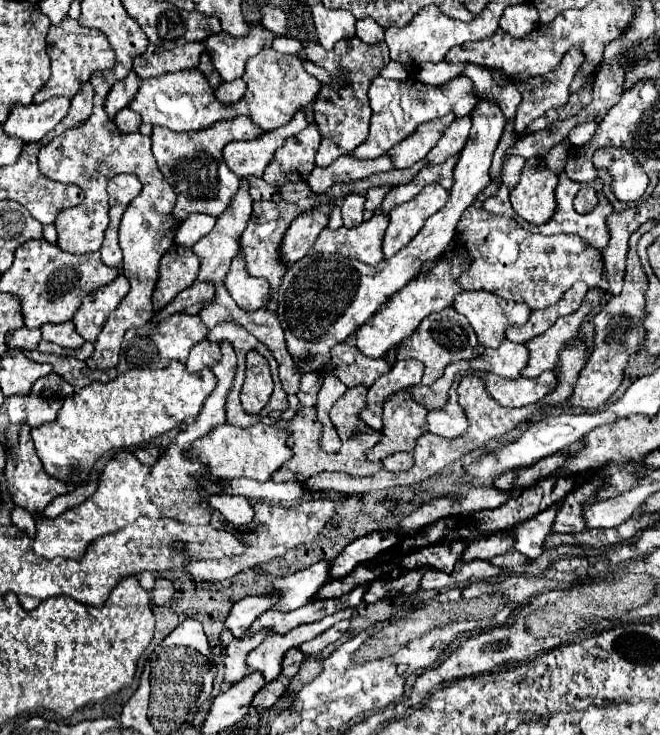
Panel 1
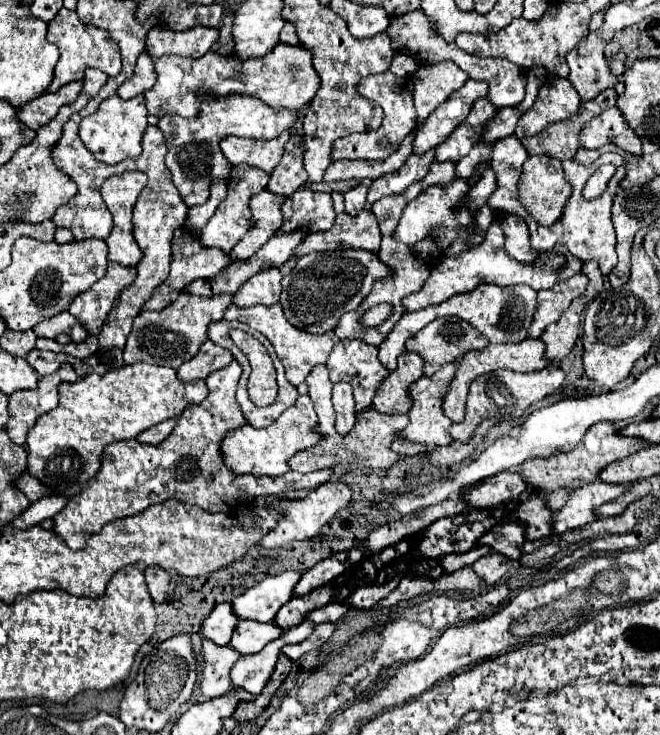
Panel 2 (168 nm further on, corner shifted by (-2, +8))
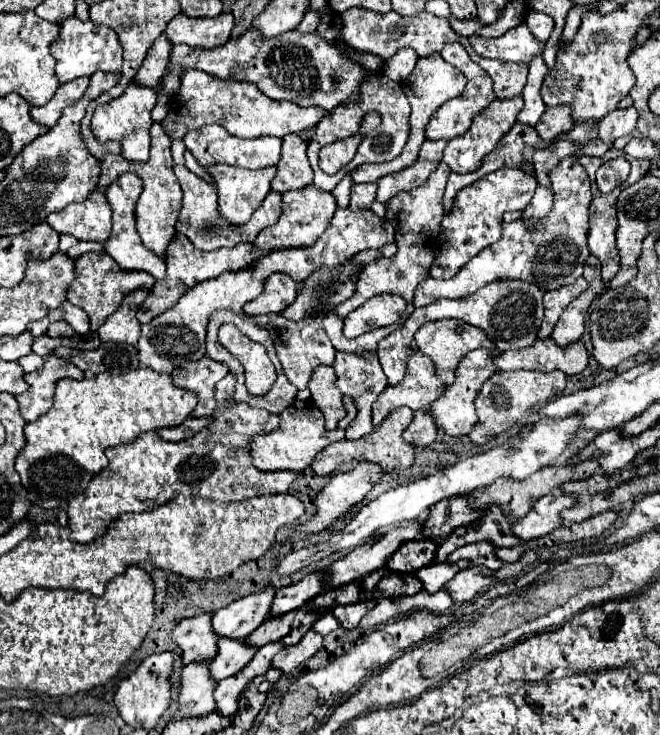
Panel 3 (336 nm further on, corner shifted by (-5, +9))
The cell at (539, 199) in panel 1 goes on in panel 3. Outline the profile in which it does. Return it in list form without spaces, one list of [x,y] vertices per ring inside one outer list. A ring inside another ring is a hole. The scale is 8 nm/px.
[[[564,158],[556,170],[552,170],[552,192],[554,192],[554,206],[546,218],[540,220],[534,228],[528,230],[528,226],[514,232],[514,224],[510,230],[510,224],[504,224],[502,238],[492,244],[492,248],[486,248],[478,256],[474,256],[468,266],[464,266],[454,278],[450,280],[434,280],[428,278],[418,284],[414,292],[414,306],[426,306],[430,302],[436,302],[440,298],[462,298],[468,294],[474,294],[478,288],[504,278],[516,278],[530,284],[536,284],[540,290],[556,290],[560,286],[572,284],[582,276],[582,266],[586,258],[590,256],[588,244],[586,244],[586,232],[588,232],[588,206],[592,200],[590,192],[590,178],[586,170],[578,164],[578,160]]]

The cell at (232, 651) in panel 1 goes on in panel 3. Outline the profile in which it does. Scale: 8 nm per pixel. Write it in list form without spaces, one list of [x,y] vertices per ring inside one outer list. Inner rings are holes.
[[[188,664],[182,668],[178,710],[182,718],[206,716],[212,712],[216,702],[212,700],[214,680],[208,680],[208,664]]]

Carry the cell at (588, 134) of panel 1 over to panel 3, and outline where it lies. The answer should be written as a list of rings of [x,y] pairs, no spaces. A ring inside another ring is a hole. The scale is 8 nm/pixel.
[[[634,106],[626,110],[614,110],[608,116],[604,116],[604,120],[598,122],[600,138],[604,142],[614,142],[616,138],[630,134],[636,128],[636,120],[638,120],[638,112]]]

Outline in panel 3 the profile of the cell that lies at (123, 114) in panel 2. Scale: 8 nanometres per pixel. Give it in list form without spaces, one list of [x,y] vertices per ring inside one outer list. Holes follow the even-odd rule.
[[[132,80],[120,98],[112,100],[110,104],[96,106],[94,116],[92,116],[92,132],[100,142],[118,140],[122,144],[124,158],[146,162],[148,152],[150,152],[150,136],[148,136],[150,126],[152,126],[150,112],[154,106],[156,106],[156,90],[144,88],[142,84],[136,84],[136,80]]]

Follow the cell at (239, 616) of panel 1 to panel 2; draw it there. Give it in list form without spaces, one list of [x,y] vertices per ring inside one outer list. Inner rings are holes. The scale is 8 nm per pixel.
[[[221,603],[203,621],[203,637],[213,639],[219,645],[229,645],[237,623],[239,623],[239,617],[233,613],[231,603]]]

